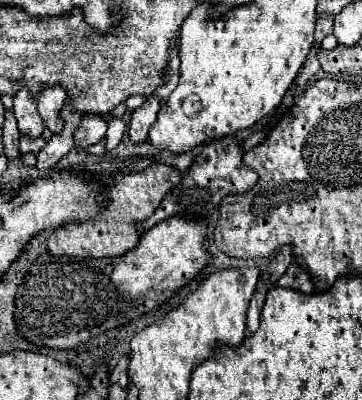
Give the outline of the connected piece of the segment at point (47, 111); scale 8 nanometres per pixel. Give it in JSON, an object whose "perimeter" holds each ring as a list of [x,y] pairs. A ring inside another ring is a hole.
{"perimeter":[[[54,85],[54,87],[42,87],[42,91],[36,97],[38,105],[38,115],[44,119],[46,127],[52,133],[58,133],[62,129],[62,119],[60,119],[60,109],[68,97],[66,87]]]}

